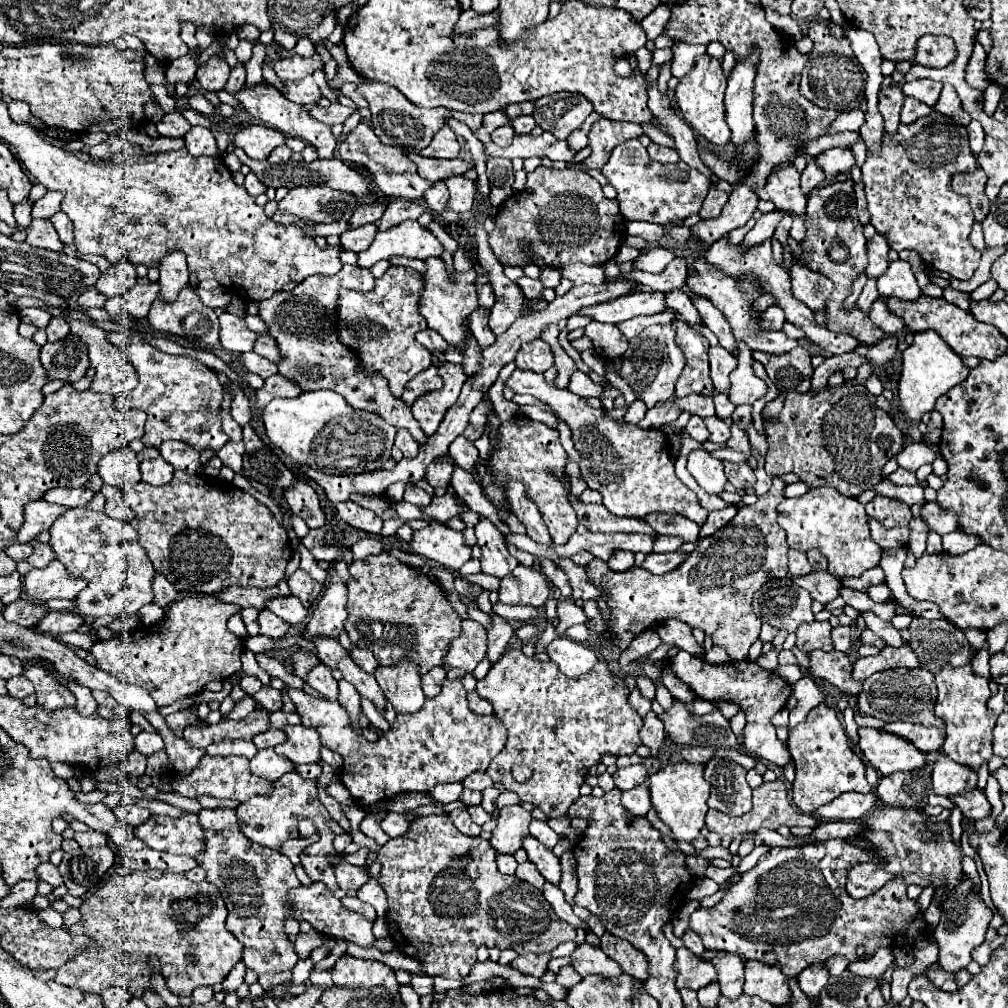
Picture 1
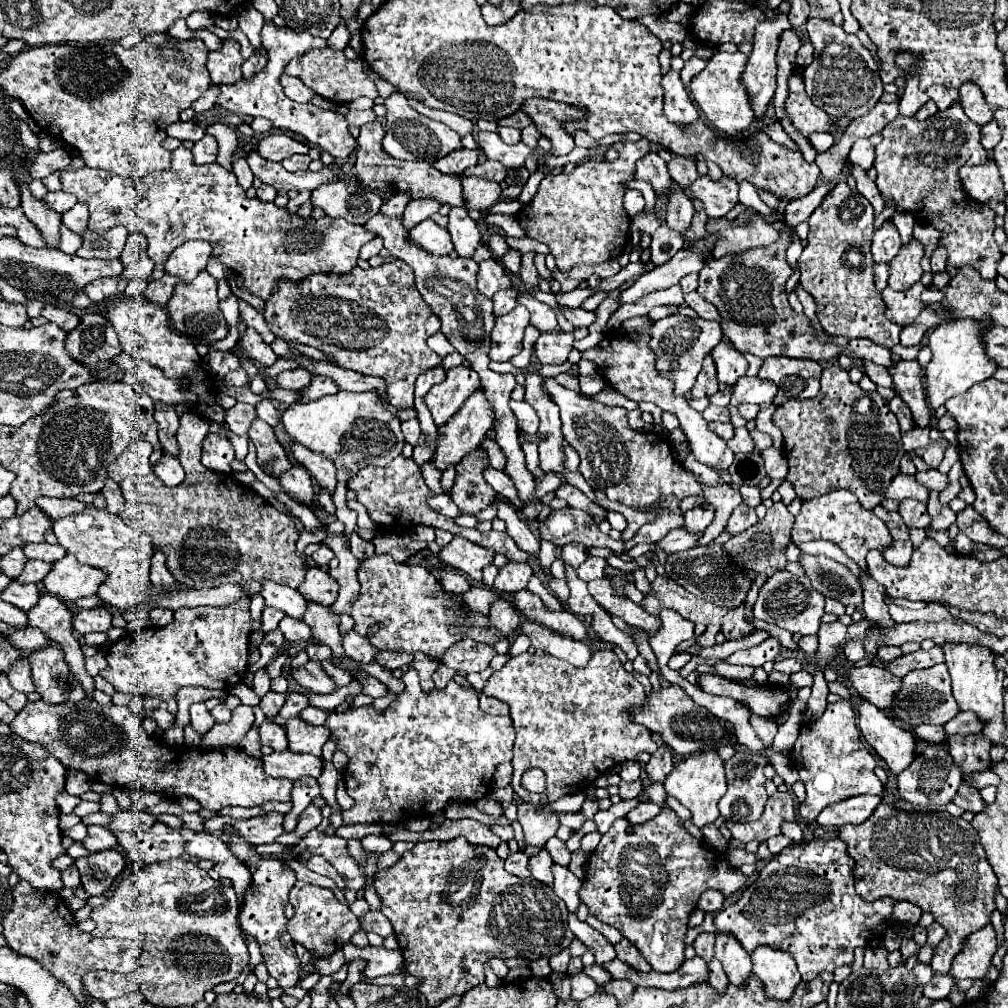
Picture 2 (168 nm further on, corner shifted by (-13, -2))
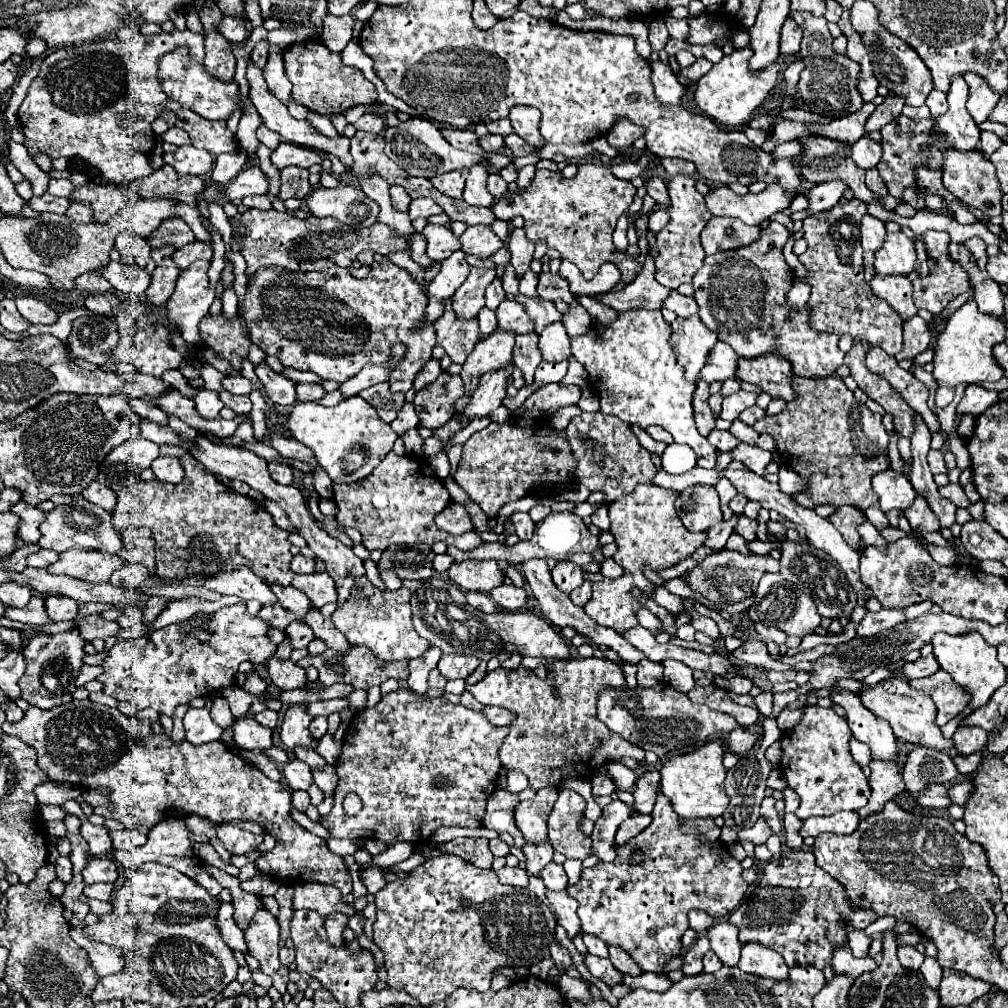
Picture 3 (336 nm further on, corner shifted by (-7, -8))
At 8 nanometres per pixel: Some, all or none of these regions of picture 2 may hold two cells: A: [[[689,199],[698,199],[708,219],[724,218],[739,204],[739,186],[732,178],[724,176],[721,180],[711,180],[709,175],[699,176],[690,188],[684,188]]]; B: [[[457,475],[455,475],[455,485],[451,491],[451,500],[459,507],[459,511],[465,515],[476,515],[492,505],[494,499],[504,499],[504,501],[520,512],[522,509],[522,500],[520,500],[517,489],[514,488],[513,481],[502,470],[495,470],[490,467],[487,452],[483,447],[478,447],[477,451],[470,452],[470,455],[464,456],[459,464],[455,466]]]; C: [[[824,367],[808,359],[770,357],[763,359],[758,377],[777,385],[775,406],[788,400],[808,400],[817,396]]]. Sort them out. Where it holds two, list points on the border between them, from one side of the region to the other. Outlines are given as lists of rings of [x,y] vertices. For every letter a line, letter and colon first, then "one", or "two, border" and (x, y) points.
A: one
B: two, border (489, 467), (484, 470), (483, 477), (499, 497)
C: one

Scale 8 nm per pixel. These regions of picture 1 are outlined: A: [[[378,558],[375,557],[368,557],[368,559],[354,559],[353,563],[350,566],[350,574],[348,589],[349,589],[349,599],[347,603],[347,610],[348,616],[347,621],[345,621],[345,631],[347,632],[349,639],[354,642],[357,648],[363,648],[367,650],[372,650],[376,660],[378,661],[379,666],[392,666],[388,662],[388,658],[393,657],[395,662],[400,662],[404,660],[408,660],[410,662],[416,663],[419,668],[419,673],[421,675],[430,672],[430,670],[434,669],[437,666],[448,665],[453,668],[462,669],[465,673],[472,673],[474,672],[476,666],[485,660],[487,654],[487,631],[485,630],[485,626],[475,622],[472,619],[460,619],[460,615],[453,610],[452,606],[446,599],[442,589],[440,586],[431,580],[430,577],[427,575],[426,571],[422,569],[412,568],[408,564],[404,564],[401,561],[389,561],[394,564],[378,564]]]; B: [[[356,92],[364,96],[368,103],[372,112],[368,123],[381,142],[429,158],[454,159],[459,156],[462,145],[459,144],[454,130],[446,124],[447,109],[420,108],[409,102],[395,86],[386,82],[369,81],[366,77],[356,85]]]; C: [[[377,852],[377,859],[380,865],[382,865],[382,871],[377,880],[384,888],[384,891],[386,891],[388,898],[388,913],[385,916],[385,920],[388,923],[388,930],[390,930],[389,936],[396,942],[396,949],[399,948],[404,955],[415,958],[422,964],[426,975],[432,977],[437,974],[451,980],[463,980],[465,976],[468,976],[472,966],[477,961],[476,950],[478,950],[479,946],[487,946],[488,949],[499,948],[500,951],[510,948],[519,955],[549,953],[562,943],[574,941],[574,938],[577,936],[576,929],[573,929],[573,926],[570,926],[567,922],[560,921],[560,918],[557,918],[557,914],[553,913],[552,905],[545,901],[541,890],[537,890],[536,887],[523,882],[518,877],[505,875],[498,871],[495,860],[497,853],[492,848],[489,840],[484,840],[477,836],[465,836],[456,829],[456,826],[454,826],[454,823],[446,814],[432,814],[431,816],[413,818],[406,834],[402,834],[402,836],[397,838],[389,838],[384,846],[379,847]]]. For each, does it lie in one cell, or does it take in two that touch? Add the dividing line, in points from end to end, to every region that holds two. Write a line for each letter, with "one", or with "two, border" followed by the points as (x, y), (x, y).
A: two, border (461, 619), (461, 629), (449, 643), (448, 650), (443, 658), (444, 664)
B: two, border (445, 123), (432, 136), (429, 144), (418, 152)
C: one

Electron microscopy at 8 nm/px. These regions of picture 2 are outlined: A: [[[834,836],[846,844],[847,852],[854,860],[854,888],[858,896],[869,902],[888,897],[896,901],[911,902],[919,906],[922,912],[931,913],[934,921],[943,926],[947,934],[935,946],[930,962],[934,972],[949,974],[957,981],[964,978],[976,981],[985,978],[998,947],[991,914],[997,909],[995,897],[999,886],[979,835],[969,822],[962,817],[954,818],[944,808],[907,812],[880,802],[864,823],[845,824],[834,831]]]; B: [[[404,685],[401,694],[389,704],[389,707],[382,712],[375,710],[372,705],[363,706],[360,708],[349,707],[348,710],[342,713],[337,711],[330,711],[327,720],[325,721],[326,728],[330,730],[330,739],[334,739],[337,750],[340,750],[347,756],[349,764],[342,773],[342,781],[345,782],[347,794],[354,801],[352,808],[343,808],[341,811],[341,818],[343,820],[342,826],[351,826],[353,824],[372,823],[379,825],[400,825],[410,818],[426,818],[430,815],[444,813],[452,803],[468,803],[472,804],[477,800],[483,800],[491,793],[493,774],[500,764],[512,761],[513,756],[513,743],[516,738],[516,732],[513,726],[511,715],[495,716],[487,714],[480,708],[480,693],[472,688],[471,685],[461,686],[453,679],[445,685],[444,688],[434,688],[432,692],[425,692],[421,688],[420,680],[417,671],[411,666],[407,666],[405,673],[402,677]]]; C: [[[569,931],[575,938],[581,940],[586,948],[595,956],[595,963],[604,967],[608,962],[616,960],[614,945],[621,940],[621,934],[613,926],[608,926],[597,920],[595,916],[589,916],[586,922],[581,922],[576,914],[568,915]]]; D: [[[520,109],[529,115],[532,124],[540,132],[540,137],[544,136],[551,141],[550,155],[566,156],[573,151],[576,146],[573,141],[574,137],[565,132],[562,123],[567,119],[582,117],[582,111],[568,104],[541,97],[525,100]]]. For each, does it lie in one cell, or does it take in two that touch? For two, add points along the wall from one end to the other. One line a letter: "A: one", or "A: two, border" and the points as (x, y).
A: two, border (990, 923), (974, 931), (966, 938), (962, 949), (952, 959), (949, 973)
B: one
C: two, border (586, 923), (599, 931), (613, 945)
D: one

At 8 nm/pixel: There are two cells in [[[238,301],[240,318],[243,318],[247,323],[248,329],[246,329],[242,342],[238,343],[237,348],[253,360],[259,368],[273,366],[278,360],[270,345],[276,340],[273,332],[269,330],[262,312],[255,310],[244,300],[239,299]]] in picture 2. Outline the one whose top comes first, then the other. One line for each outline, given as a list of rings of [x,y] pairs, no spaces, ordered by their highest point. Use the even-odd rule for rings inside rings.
[[[239,299],[238,301],[239,312],[241,313],[240,318],[243,318],[244,322],[247,323],[248,328],[254,328],[255,331],[261,335],[261,339],[266,341],[267,345],[273,344],[276,338],[273,332],[269,330],[269,326],[267,326],[267,322],[265,322],[262,312],[255,310],[253,306],[247,304],[244,300]]]
[[[252,327],[246,329],[242,342],[238,343],[237,348],[253,360],[259,368],[273,366],[278,360],[271,345],[267,345],[266,341],[261,339],[261,335]]]

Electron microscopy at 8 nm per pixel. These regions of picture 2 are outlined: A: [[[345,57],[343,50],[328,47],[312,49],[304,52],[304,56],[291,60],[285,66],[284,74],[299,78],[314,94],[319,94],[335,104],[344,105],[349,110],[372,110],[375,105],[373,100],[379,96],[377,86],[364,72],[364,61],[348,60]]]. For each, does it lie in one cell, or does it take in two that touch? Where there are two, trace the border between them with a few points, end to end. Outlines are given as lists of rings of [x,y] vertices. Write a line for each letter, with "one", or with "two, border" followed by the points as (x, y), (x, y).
A: two, border (372, 100), (366, 95), (361, 95), (343, 104)

